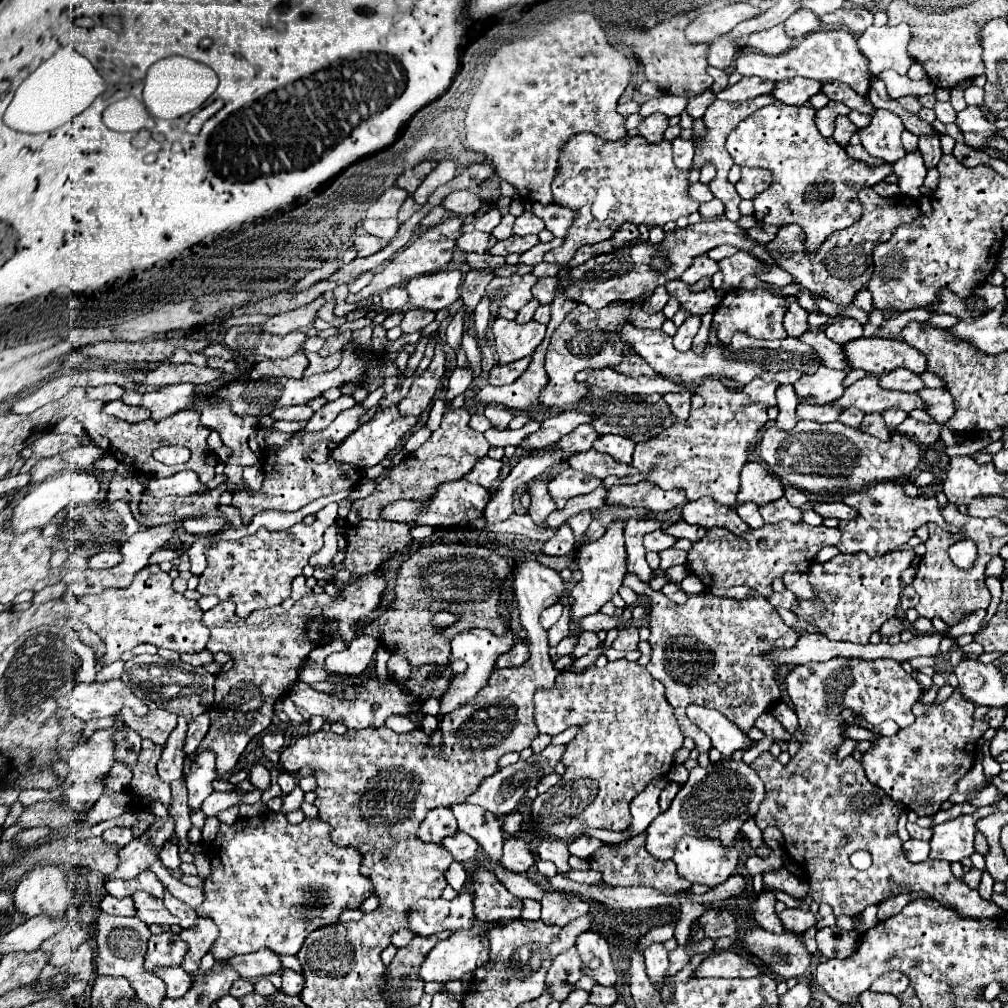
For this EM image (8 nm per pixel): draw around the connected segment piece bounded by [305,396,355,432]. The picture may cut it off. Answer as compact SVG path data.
M341 396L341 398L333 400L333 402L327 402L321 410L317 410L317 412L311 416L311 420L309 420L309 424L307 424L305 430L307 430L307 432L317 432L317 430L327 428L327 426L337 418L339 412L351 408L353 404L355 404L353 396Z

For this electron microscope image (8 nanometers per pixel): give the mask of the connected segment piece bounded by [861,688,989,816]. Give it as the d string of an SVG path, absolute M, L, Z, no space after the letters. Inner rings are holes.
M955 688L949 700L941 704L923 704L913 706L915 724L911 728L899 730L895 736L873 740L871 748L863 754L863 768L871 784L879 786L891 800L901 802L907 810L917 816L933 816L945 800L957 790L957 780L961 780L975 764L977 758L977 740L989 728L987 722L973 718L975 704L971 704ZM963 740L963 752L957 752L957 746Z

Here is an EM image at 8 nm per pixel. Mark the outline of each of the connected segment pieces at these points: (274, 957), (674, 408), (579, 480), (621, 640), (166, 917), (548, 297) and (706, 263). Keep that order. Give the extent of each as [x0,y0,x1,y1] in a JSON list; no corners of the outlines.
[[227,948,281,980],[665,388,693,422],[549,468,601,508],[613,626,639,650],[131,892,179,924],[533,276,559,304],[681,254,719,284]]

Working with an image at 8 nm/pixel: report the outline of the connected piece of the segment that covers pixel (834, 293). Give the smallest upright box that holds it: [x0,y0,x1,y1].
[767,188,921,304]

